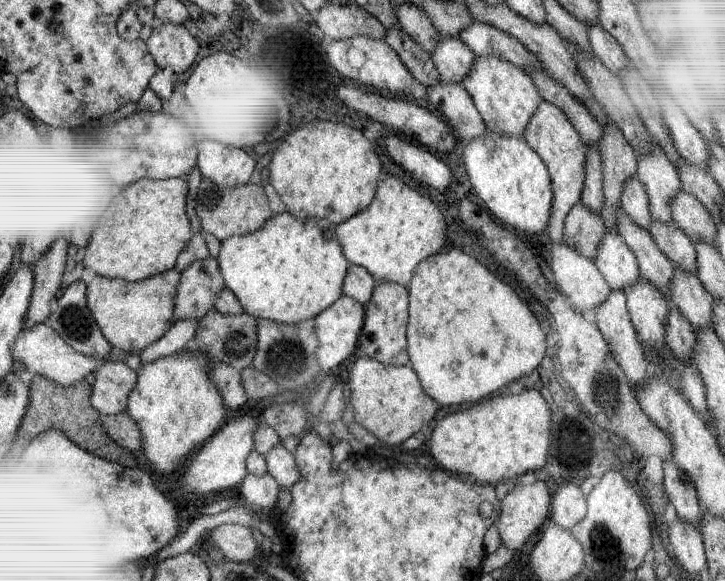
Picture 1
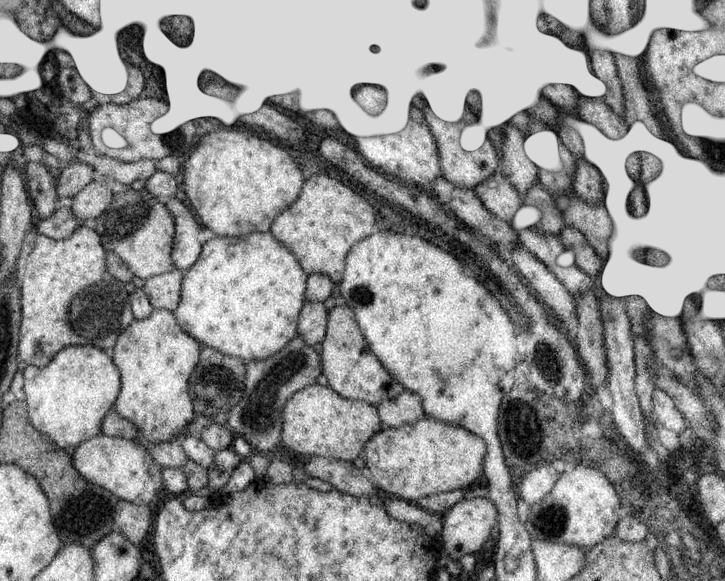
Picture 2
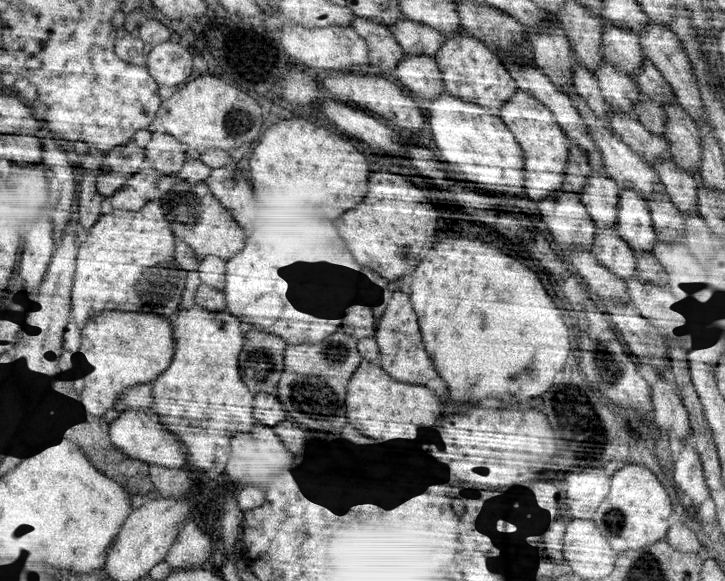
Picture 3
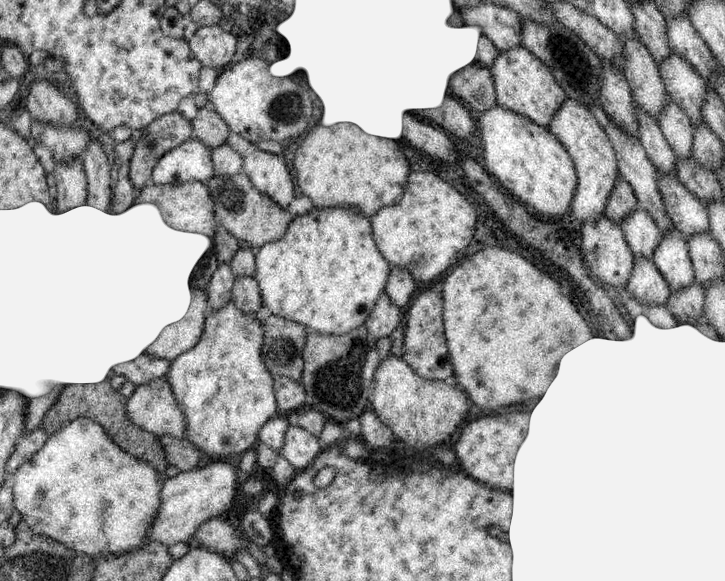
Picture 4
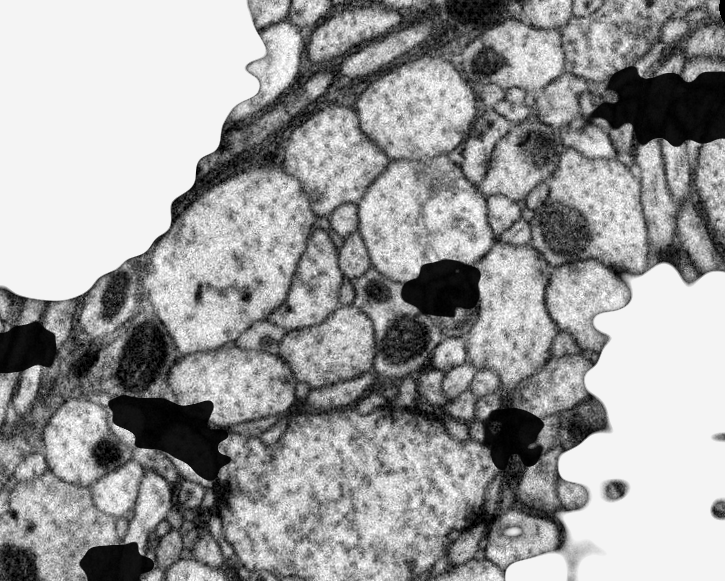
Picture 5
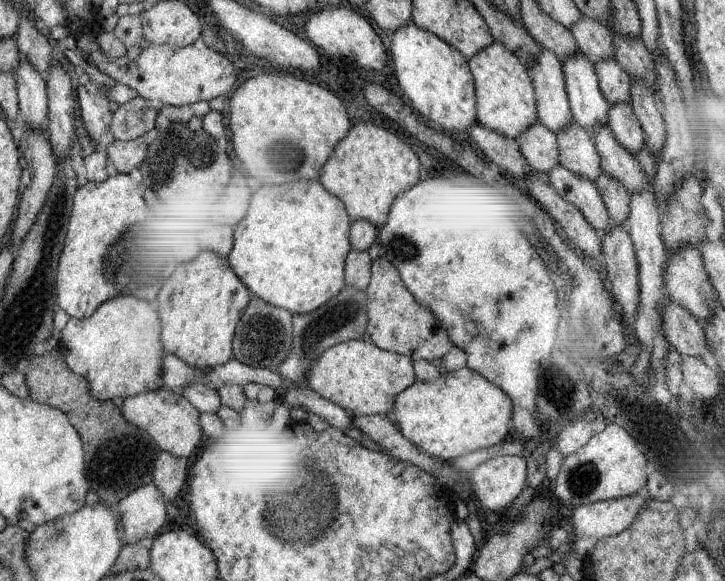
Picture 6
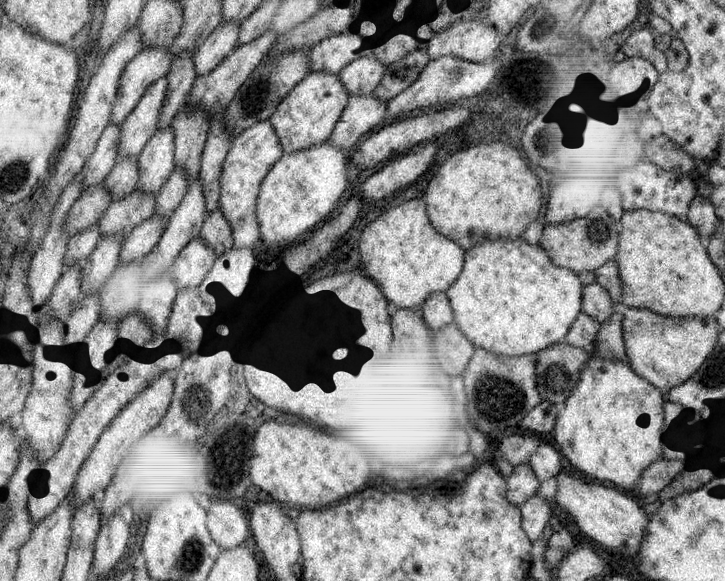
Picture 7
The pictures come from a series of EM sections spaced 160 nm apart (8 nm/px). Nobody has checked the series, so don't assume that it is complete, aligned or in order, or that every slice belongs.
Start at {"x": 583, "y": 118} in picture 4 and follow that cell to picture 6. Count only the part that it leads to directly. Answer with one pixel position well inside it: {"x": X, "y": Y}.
{"x": 506, "y": 101}

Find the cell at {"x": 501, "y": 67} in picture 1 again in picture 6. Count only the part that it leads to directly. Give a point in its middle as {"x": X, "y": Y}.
{"x": 449, "y": 15}

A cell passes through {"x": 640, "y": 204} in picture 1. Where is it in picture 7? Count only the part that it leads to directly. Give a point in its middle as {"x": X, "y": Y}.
{"x": 171, "y": 196}

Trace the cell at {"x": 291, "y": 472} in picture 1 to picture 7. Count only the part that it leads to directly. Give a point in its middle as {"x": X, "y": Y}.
{"x": 524, "y": 484}

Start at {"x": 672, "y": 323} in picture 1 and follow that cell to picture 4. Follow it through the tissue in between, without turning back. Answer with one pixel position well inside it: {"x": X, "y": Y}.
{"x": 688, "y": 304}

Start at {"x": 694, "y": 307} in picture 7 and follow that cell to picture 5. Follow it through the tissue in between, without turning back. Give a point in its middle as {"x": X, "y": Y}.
{"x": 591, "y": 211}

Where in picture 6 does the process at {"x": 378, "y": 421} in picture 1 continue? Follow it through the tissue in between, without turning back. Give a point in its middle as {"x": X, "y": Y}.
{"x": 361, "y": 378}

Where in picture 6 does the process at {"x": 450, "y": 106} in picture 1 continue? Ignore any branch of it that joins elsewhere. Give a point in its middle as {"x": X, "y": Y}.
{"x": 391, "y": 8}

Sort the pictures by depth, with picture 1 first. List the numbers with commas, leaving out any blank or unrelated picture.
1, 7, 4, 3, 5, 2, 6

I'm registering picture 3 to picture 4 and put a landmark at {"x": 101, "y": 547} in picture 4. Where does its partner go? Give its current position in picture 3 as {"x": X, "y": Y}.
{"x": 88, "y": 572}

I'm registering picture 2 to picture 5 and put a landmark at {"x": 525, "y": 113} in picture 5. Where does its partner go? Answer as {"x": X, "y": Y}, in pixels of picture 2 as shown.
{"x": 137, "y": 193}

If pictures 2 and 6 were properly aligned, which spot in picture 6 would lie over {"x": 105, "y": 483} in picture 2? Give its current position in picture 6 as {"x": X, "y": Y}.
{"x": 142, "y": 430}

